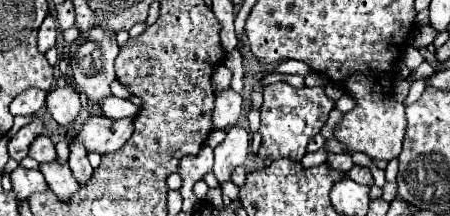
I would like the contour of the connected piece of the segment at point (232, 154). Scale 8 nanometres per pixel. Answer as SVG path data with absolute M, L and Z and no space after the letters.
M238 125L226 129L226 139L214 149L212 173L220 183L230 181L232 171L246 161L250 153L250 133Z

